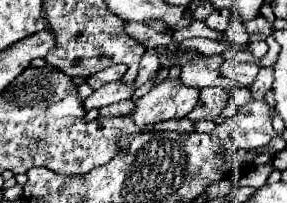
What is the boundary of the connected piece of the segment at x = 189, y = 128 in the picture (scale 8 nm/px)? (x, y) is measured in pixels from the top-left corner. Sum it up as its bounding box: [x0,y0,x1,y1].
[154,118,196,134]

